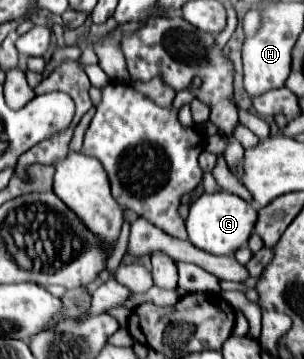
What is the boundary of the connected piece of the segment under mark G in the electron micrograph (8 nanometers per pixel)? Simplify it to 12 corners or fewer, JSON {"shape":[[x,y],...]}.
{"shape":[[223,190],[191,204],[187,234],[217,256],[247,244],[257,210]]}

